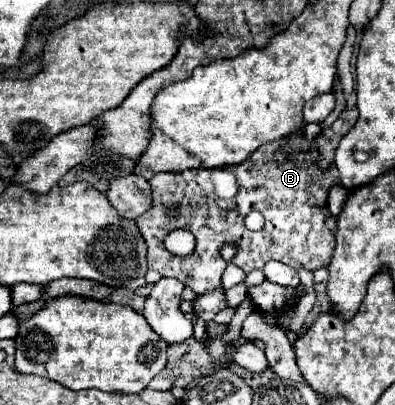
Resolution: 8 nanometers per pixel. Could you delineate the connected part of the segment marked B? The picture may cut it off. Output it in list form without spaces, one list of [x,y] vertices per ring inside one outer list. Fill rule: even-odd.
[[[345,108],[343,114],[319,136],[313,140],[305,138],[305,128],[297,128],[289,136],[269,142],[261,148],[257,148],[245,162],[235,164],[235,166],[225,166],[225,168],[213,168],[213,170],[189,170],[181,174],[157,174],[149,180],[151,190],[153,190],[153,206],[149,212],[139,216],[135,222],[149,246],[147,252],[147,262],[149,268],[157,270],[161,276],[177,278],[183,282],[187,288],[197,292],[199,296],[207,290],[221,288],[221,274],[227,268],[227,262],[221,256],[221,248],[225,244],[235,244],[237,254],[233,258],[233,264],[239,266],[245,272],[251,270],[261,270],[269,260],[277,260],[283,264],[289,264],[293,268],[307,268],[307,270],[317,270],[329,266],[329,260],[333,256],[335,248],[335,234],[325,226],[325,218],[329,216],[327,208],[327,196],[333,186],[341,184],[337,166],[335,166],[335,150],[341,142],[341,138],[353,128],[357,122],[357,108]],[[177,206],[179,208],[179,218],[169,218],[167,212]],[[251,210],[259,210],[265,218],[265,226],[259,232],[251,232],[245,228],[245,216]],[[173,230],[189,230],[197,244],[195,250],[187,256],[175,256],[165,248],[165,236]]]

